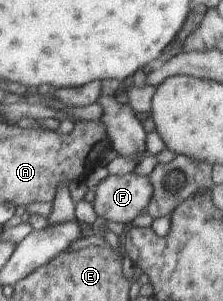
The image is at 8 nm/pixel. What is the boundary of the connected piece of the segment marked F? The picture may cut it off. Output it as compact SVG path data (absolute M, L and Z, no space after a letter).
M134 172L126 175L109 175L95 189L94 211L98 217L130 226L142 210L147 210L154 187L148 175Z

